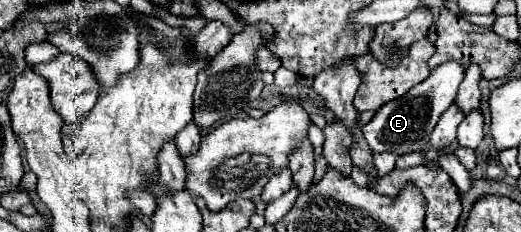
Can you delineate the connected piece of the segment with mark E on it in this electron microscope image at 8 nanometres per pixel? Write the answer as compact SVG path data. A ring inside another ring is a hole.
M444 62L436 66L424 82L410 88L402 98L382 106L382 110L378 110L374 118L362 128L362 134L370 150L372 152L390 150L400 156L426 146L430 140L430 132L438 124L440 114L454 102L462 80L464 80L464 66L460 62Z

